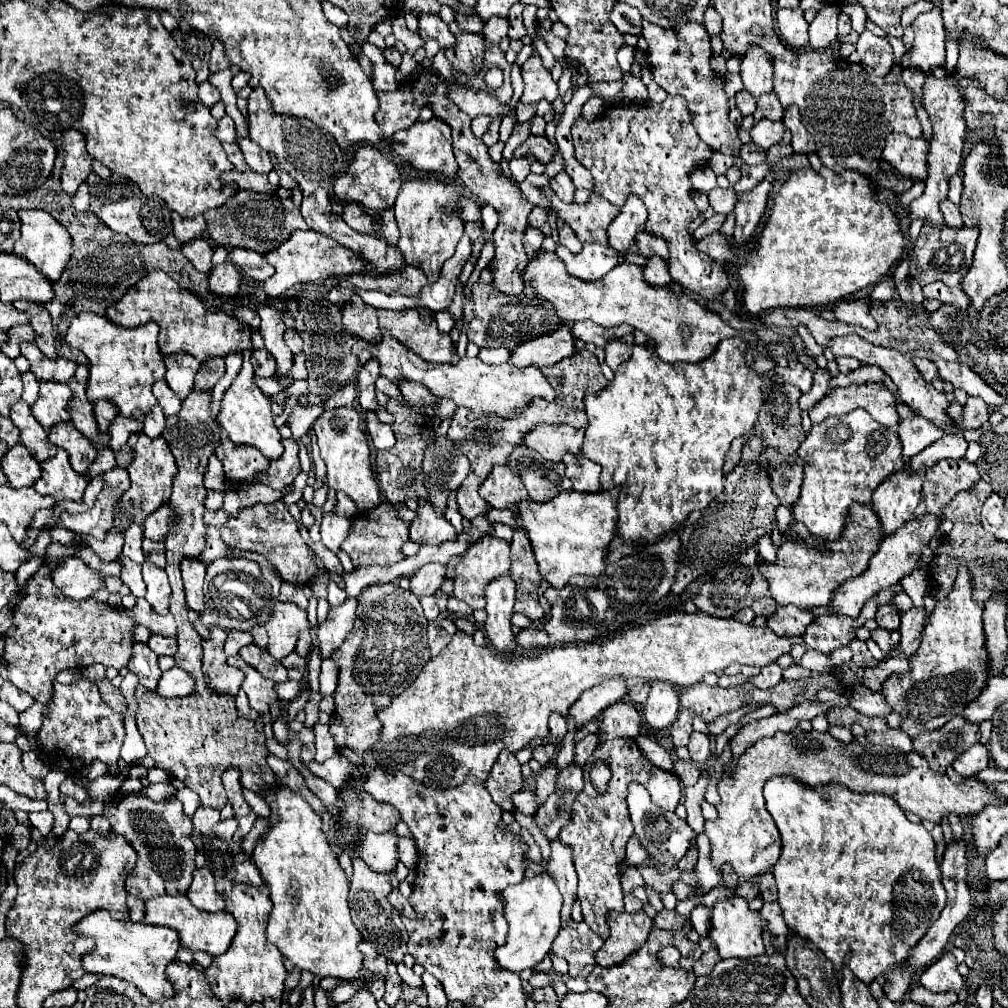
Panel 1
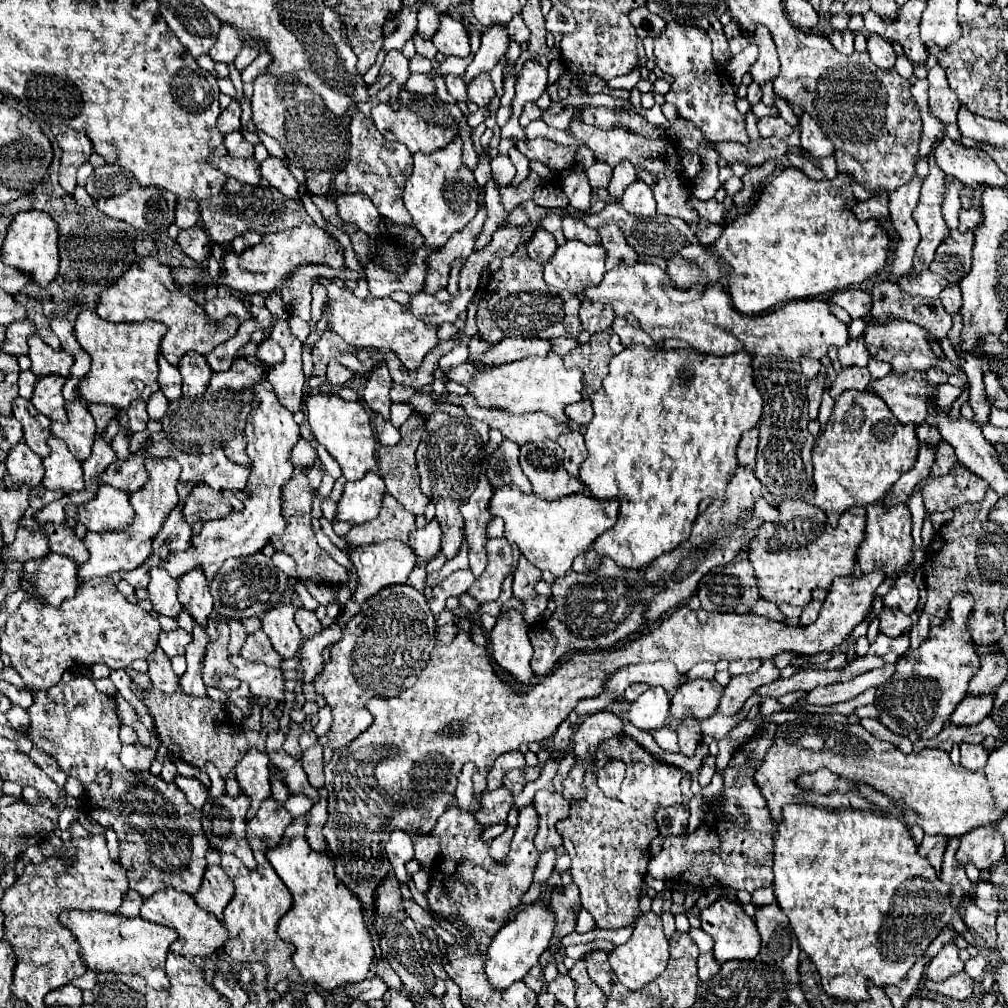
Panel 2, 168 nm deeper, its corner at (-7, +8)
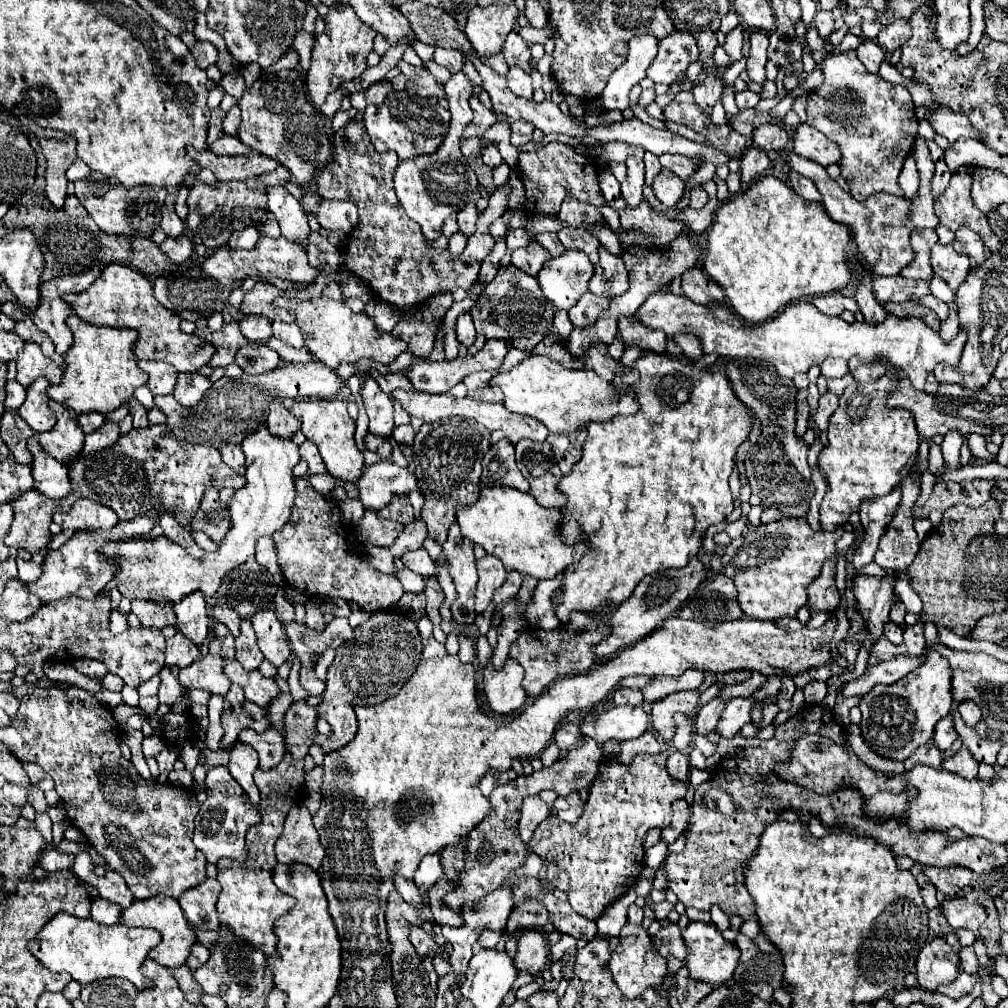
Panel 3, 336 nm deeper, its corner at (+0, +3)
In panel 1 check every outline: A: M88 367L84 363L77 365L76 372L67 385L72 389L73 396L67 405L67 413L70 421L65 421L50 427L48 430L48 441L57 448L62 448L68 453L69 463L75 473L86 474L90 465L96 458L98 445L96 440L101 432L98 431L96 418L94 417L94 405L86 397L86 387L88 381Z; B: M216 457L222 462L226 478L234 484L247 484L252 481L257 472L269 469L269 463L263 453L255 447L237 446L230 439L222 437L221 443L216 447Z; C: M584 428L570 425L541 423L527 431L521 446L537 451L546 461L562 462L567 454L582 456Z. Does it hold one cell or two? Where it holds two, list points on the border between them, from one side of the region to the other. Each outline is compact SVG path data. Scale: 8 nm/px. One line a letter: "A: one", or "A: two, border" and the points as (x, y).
A: two, border (70, 420), (83, 434), (96, 448)
B: one
C: one

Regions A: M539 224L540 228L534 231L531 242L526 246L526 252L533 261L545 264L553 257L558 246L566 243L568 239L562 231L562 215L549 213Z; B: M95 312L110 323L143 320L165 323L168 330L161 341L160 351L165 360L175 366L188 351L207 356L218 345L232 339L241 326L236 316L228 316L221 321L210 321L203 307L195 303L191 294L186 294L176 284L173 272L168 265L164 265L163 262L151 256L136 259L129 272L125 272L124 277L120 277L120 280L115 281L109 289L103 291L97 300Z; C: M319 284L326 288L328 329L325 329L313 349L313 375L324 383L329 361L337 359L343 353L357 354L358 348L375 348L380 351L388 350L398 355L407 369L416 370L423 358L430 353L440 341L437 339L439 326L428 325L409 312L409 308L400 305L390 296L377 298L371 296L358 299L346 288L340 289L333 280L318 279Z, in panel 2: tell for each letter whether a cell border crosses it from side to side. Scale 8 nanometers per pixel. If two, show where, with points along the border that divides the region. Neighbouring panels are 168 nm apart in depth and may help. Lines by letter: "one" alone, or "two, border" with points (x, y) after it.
A: two, border (540, 227), (542, 226), (548, 230), (558, 245)
B: one
C: two, border (328, 328), (342, 338), (356, 348)

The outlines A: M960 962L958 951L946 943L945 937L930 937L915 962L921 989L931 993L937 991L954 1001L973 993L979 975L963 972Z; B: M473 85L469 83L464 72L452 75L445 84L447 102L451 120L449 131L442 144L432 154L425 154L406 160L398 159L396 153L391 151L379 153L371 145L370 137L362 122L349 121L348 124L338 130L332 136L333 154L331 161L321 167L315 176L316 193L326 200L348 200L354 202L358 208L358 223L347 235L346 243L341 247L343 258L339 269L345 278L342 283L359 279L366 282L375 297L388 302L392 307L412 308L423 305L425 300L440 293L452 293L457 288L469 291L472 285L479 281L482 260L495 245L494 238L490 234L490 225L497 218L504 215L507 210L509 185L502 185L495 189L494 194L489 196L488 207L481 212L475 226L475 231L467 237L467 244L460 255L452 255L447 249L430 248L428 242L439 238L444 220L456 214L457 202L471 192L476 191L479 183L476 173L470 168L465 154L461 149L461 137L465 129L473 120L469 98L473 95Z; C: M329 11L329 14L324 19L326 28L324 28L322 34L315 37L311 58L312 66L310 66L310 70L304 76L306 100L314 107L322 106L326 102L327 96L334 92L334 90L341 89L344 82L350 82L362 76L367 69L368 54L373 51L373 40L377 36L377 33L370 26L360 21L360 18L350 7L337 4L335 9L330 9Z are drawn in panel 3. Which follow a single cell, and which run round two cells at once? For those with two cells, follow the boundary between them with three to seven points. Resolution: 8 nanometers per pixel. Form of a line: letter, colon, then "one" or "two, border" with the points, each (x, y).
A: two, border (962, 972), (953, 980), (941, 984), (937, 990)
B: two, border (400, 161), (392, 178), (395, 195), (428, 241)
C: one

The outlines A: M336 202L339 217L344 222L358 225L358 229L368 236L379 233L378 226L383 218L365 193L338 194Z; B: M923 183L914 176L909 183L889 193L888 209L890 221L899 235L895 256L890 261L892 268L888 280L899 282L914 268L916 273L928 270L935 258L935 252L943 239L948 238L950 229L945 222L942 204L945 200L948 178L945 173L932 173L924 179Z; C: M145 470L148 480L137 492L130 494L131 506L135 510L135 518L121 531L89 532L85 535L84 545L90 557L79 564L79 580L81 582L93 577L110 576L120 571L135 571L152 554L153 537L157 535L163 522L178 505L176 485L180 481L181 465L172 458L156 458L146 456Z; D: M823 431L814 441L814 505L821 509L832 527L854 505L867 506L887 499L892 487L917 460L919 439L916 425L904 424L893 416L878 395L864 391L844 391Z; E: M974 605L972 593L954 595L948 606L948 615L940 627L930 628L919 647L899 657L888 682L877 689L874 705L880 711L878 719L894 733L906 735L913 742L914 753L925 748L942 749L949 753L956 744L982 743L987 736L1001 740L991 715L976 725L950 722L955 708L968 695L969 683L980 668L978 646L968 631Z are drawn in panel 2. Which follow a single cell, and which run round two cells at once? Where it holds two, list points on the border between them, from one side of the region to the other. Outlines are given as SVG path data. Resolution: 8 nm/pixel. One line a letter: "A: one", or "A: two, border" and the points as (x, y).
A: one
B: two, border (922, 183), (918, 201), (911, 213), (919, 232), (919, 239), (911, 261), (912, 267)
C: one
D: one
E: two, border (949, 722), (934, 736), (927, 739), (918, 739), (913, 742)

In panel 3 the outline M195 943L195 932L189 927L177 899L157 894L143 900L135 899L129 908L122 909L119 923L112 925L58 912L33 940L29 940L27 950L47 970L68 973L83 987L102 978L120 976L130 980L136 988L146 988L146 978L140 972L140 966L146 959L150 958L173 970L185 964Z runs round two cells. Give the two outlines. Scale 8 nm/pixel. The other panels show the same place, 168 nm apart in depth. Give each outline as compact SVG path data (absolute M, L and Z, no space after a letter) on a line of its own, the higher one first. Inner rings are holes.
M157 894L157 896L143 900L135 899L129 908L122 909L119 924L158 931L161 934L161 942L150 950L149 958L171 970L185 964L191 954L191 947L197 943L195 932L189 927L187 917L185 917L184 911L178 905L177 899L163 894Z
M58 912L33 940L29 940L27 950L47 970L68 973L83 987L102 978L120 976L130 980L136 988L146 988L146 978L142 976L140 966L159 942L161 934L154 929L128 927L119 923L104 925L91 918L80 919L66 912Z

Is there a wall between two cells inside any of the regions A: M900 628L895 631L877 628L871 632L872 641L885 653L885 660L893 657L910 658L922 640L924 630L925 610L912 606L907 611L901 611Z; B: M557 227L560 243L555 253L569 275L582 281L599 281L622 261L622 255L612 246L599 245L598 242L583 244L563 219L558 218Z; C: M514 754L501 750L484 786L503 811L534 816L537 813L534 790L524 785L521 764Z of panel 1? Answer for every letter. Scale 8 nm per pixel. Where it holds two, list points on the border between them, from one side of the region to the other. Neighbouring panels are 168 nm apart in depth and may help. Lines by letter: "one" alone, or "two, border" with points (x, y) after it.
A: two, border (897, 630), (900, 637), (899, 641), (892, 650), (885, 654)
B: two, border (583, 244), (577, 252), (573, 252), (562, 244), (559, 245)
C: two, border (524, 787), (517, 790), (510, 797), (515, 812)

